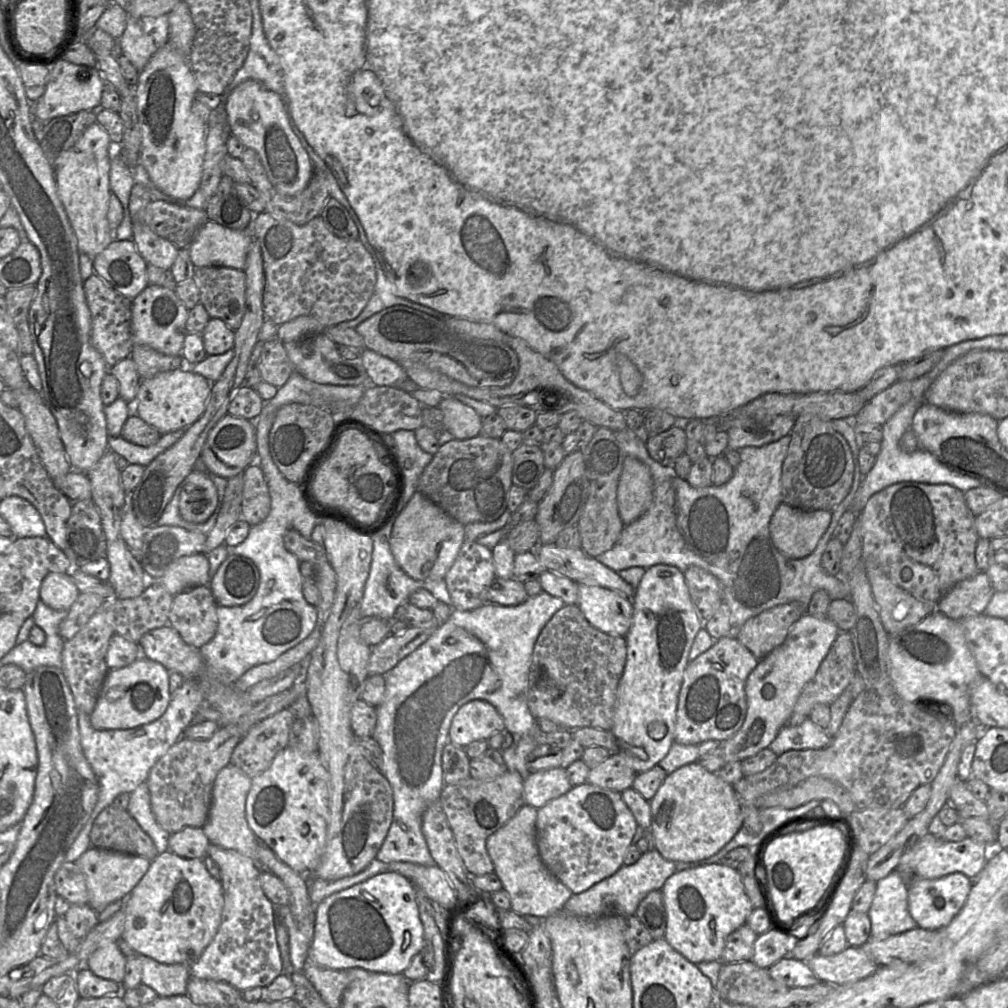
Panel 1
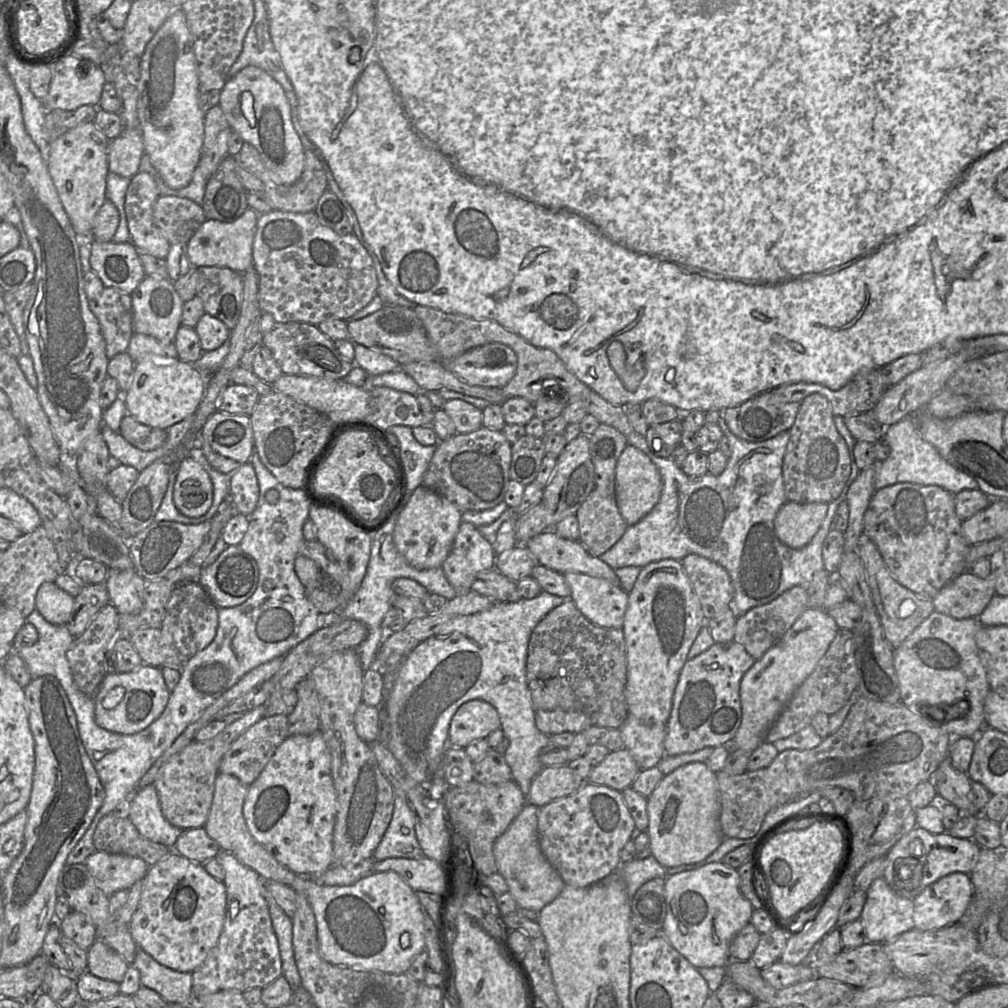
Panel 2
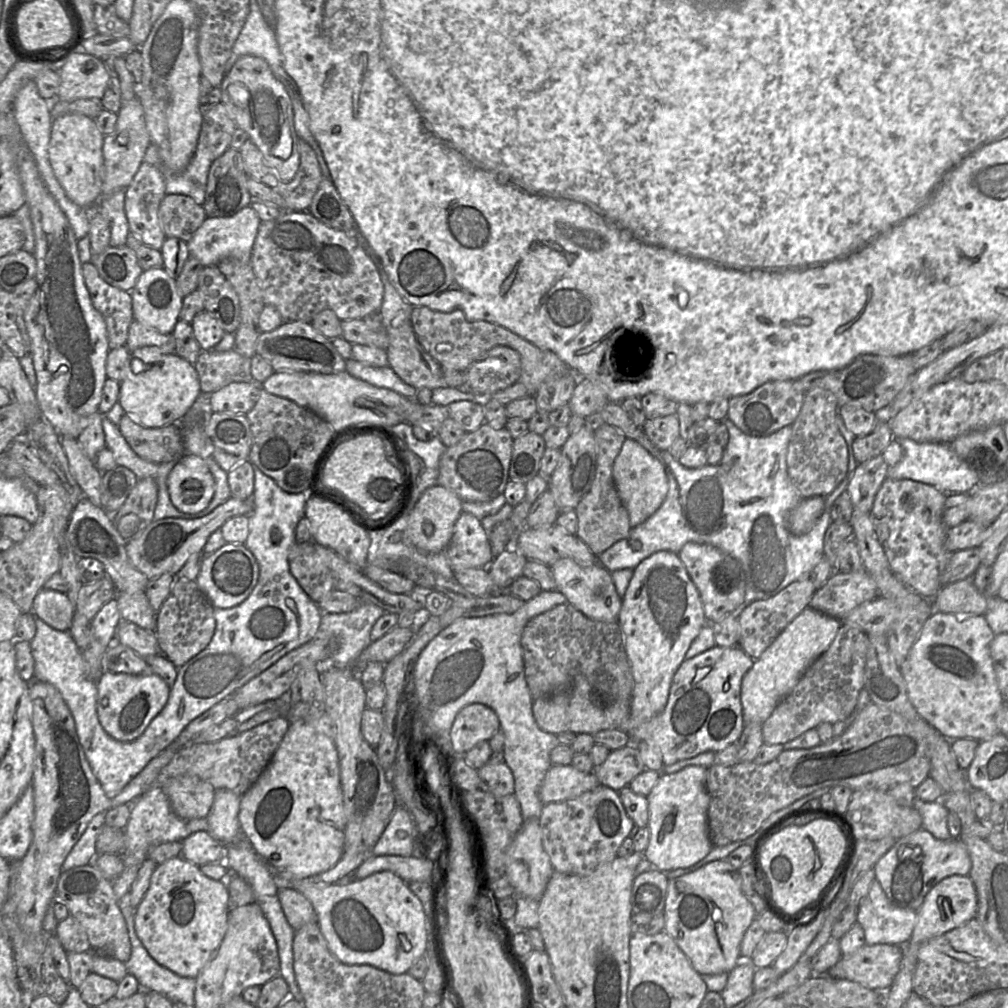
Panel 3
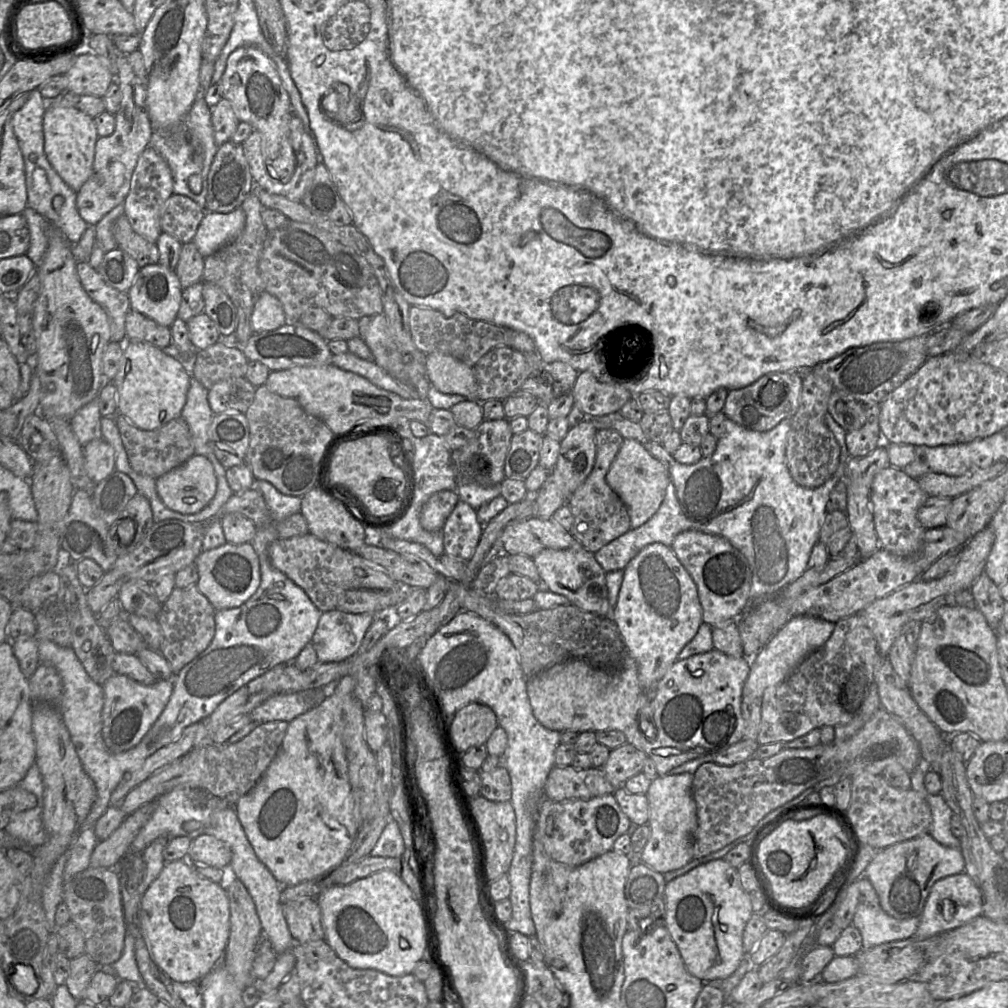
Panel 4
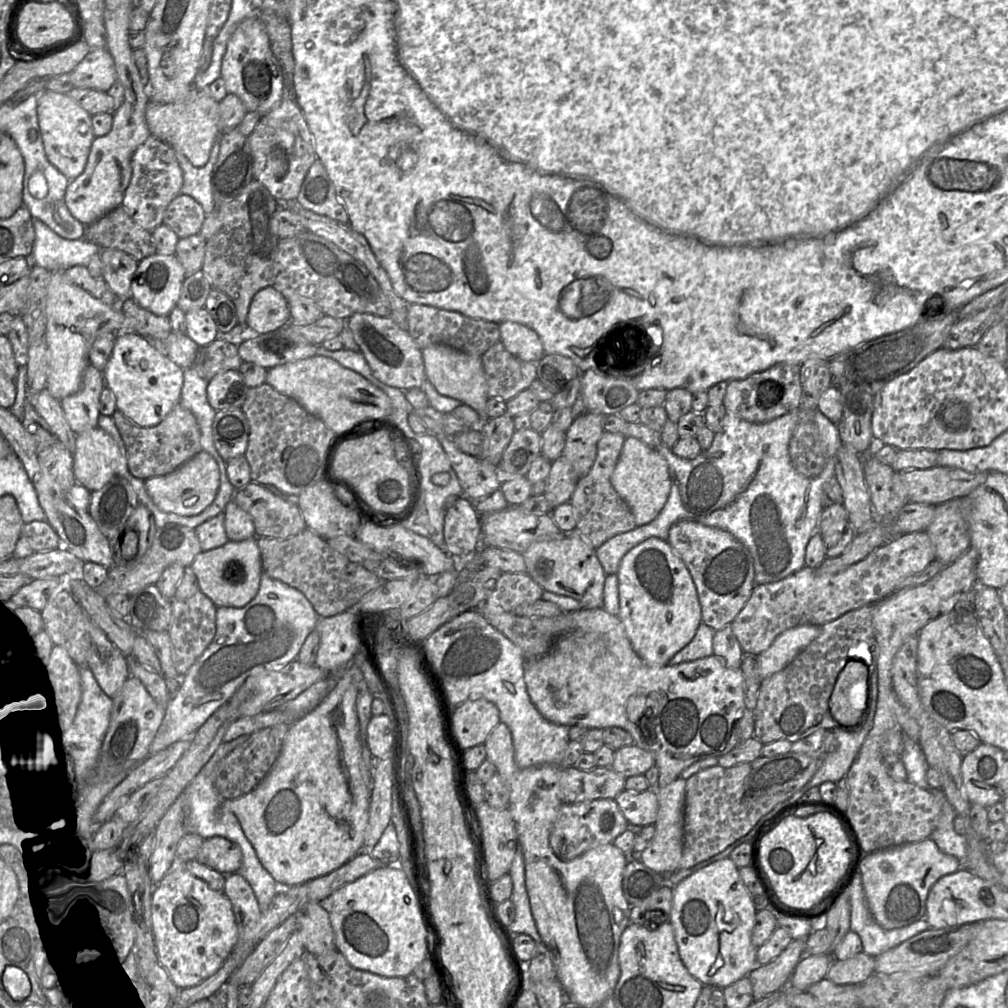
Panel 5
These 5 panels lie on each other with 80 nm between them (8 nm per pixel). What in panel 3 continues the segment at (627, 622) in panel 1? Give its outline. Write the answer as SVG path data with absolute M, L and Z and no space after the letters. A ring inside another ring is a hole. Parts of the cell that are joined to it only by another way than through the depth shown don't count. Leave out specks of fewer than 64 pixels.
M561 558L550 566L556 590L561 592L568 603L592 620L600 622L617 622L622 605L622 598L618 595L611 573L601 564L580 566L570 558Z

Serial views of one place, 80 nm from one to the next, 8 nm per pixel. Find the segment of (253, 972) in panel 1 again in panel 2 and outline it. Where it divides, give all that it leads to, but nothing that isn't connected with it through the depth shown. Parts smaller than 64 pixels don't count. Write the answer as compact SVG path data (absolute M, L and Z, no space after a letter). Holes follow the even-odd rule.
M220 851L215 859L225 872L225 919L217 944L210 950L201 966L191 973L193 998L221 990L244 992L256 987L263 989L282 975L278 940L262 894L264 880L231 853Z

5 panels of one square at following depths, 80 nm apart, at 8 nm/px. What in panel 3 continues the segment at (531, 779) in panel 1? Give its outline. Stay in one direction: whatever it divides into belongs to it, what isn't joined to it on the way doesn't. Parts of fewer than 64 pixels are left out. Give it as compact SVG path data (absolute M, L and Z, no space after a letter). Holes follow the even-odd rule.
M552 765L539 789L539 798L544 805L561 802L594 790L599 785L593 772L585 773L572 765Z

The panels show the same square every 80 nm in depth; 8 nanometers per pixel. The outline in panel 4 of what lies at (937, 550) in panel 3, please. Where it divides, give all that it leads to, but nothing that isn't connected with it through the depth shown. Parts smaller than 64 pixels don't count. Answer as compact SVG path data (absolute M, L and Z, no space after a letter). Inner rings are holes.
M888 466L875 475L870 488L870 506L881 548L901 557L918 552L927 529L918 520L917 512L928 497L917 479L908 476L902 469Z

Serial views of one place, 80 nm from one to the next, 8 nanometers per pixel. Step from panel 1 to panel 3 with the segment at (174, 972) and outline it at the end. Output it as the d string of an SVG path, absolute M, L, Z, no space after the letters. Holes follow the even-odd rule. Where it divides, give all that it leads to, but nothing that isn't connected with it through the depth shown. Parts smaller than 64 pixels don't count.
M130 894L124 895L119 901L118 906L120 911L124 917L129 940L131 944L131 955L128 961L125 963L125 967L128 974L133 975L139 986L145 991L154 991L157 992L173 1003L184 1003L190 1007L194 1007L195 999L195 979L189 977L182 977L174 972L168 970L167 968L159 965L147 952L147 950L142 945L140 939L138 938L135 931L135 920L134 920L134 912L135 908L133 908L130 904Z

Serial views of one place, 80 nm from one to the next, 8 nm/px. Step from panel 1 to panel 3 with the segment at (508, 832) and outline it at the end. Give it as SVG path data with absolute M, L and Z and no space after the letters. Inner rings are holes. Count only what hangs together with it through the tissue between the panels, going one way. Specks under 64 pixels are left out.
M539 819L524 821L506 854L505 875L515 890L515 895L539 900L554 873L549 856L542 845Z

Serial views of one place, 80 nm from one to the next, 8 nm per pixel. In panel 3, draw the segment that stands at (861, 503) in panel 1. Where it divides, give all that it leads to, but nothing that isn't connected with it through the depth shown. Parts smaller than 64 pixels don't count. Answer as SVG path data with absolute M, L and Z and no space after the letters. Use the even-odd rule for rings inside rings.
M909 438L897 439L903 449L901 460L889 466L886 476L889 479L910 479L929 484L945 494L969 493L980 484L977 471L962 460L949 446L944 443L916 442Z

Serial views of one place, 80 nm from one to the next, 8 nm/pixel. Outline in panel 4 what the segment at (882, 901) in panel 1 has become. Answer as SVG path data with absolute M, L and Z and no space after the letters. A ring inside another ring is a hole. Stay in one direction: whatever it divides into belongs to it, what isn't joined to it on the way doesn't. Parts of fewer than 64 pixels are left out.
M860 877L859 903L852 924L862 936L863 950L875 946L906 940L916 934L920 917L895 919L888 915L880 906L878 895L865 877Z

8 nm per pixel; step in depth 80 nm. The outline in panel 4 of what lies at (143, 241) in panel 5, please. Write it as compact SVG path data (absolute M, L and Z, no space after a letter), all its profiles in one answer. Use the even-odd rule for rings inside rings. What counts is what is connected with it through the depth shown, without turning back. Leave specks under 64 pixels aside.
M121 215L114 223L113 237L118 248L134 258L140 269L146 265L159 263L160 256L157 245L137 234L126 215Z

